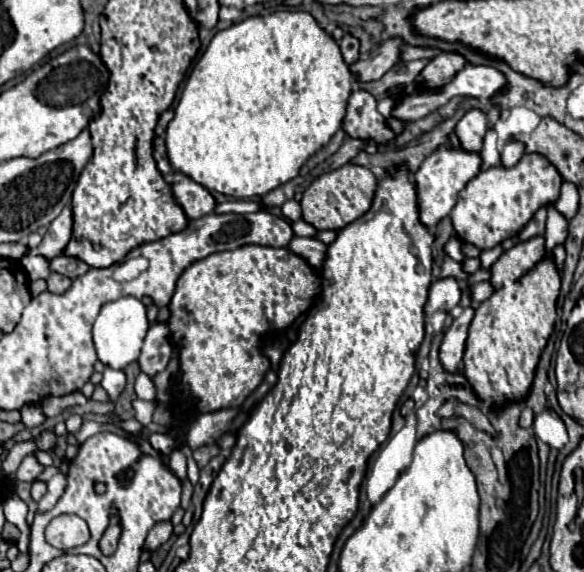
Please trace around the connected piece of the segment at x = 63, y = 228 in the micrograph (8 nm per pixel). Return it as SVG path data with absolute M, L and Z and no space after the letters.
M66 206L60 212L60 216L50 224L48 234L44 234L44 238L42 238L42 244L38 248L30 248L30 254L40 254L48 260L60 256L64 246L68 244L68 240L72 236L72 222L74 222L72 208Z

